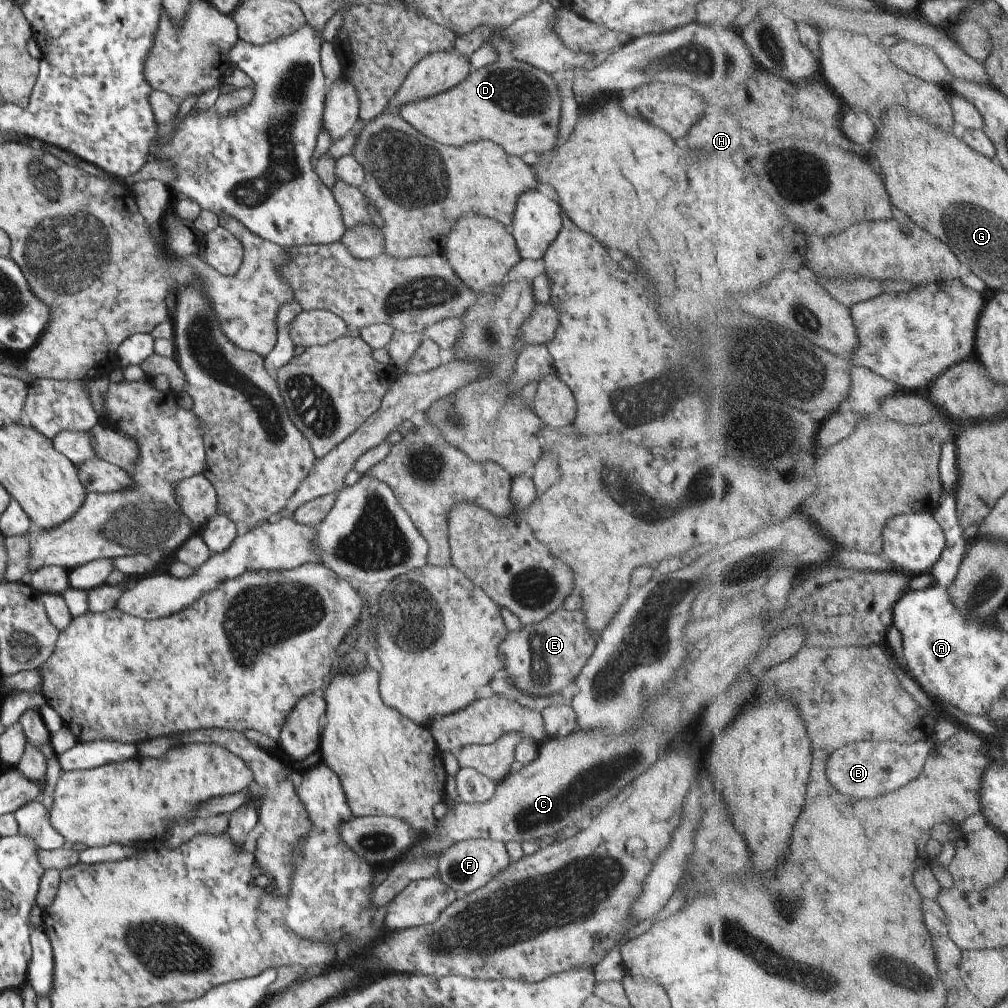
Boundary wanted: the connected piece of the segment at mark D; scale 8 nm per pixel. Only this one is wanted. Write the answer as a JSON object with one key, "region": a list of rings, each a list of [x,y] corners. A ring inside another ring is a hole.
{"region":[[[502,54],[500,59],[471,73],[454,88],[418,102],[408,102],[398,108],[398,115],[430,140],[445,146],[492,141],[517,157],[535,152],[542,154],[558,143],[560,98],[558,84],[552,75],[531,64]]]}

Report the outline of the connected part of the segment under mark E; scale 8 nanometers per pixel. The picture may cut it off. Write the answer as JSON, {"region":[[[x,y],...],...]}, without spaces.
{"region":[[[558,608],[542,622],[523,625],[518,632],[510,631],[498,646],[498,654],[504,658],[504,670],[510,673],[512,684],[522,693],[549,696],[560,694],[576,681],[596,645],[597,640],[588,632],[582,610]]]}

